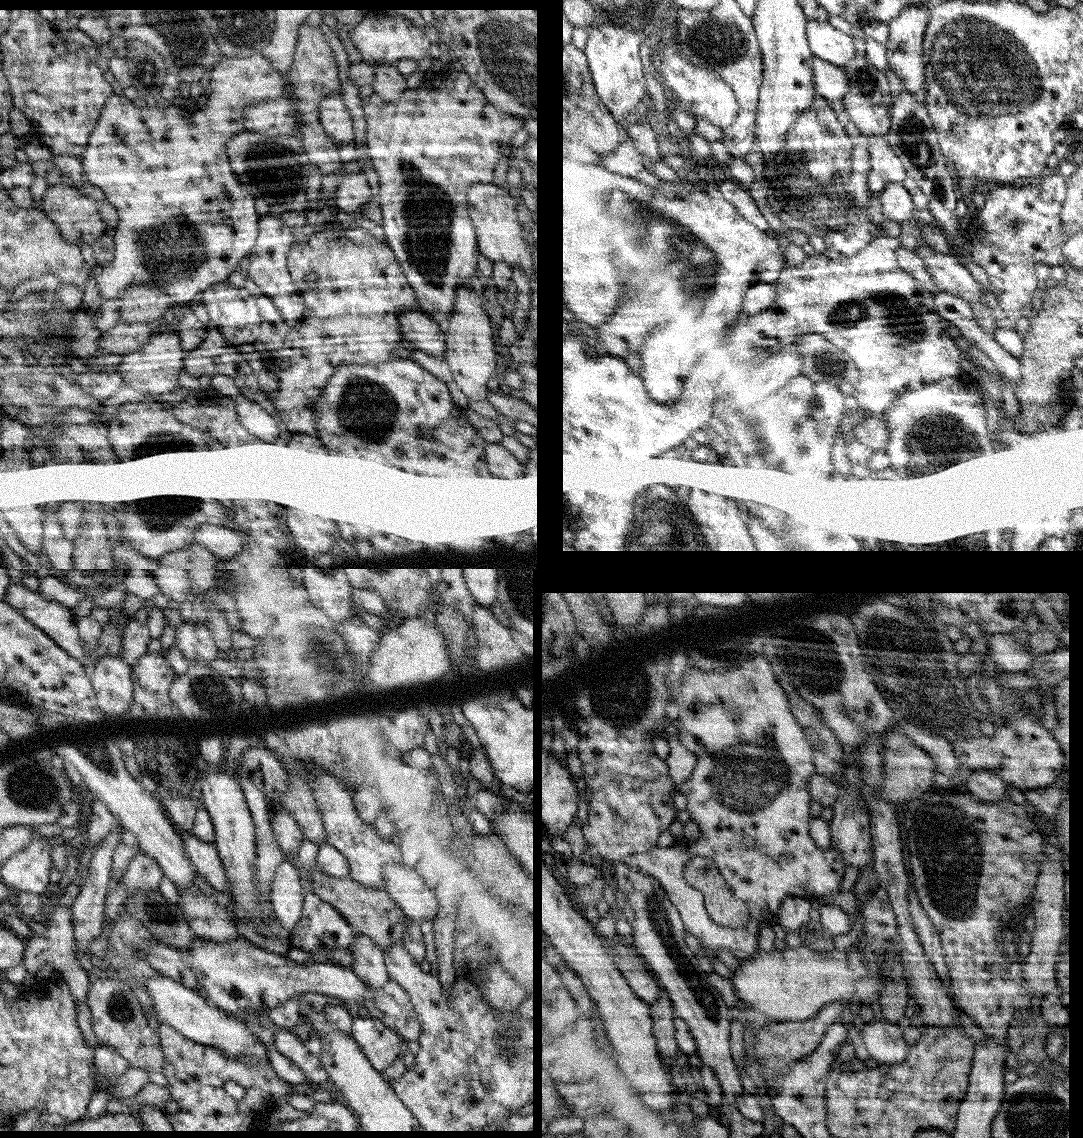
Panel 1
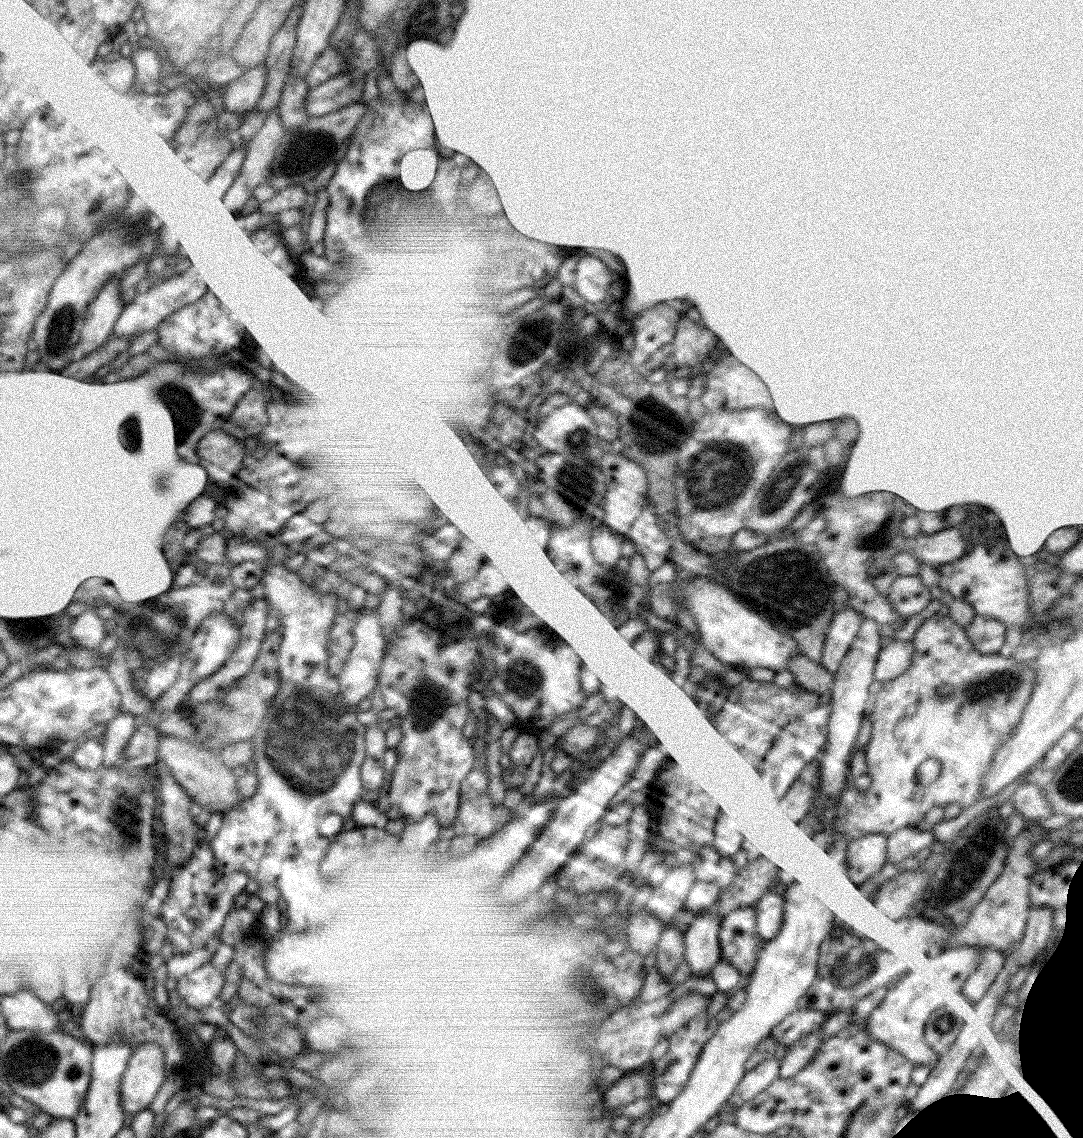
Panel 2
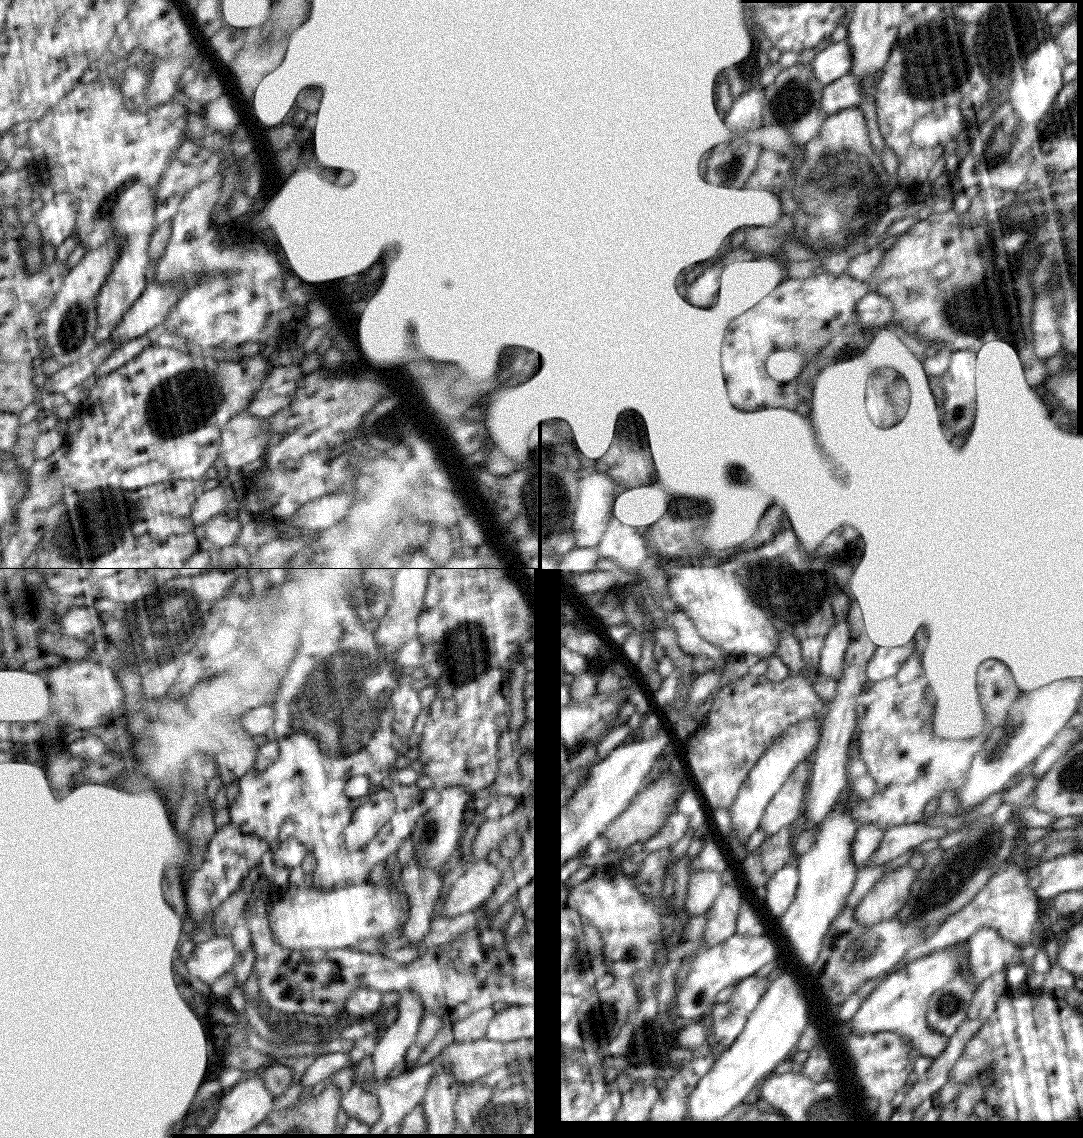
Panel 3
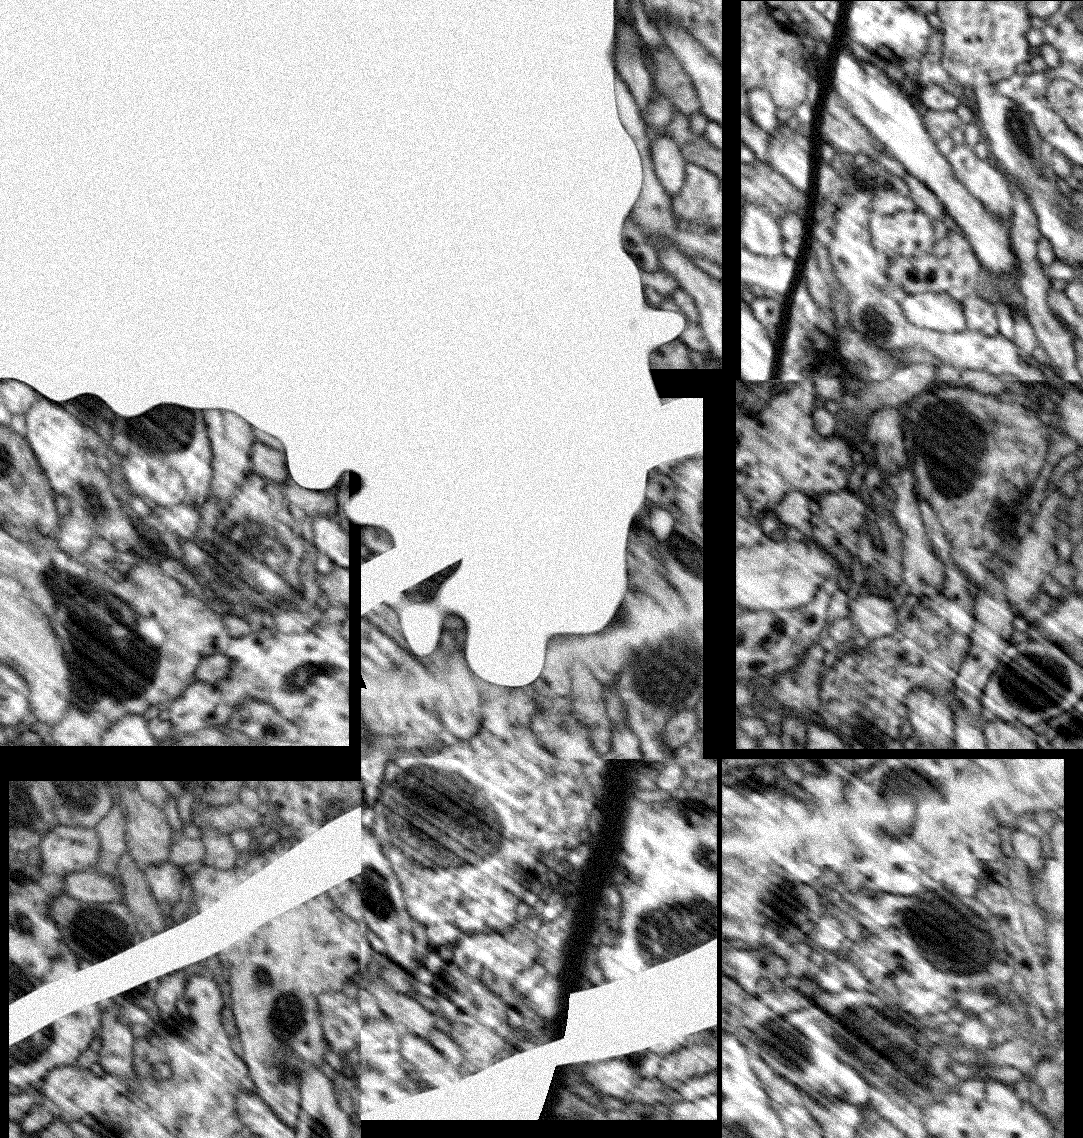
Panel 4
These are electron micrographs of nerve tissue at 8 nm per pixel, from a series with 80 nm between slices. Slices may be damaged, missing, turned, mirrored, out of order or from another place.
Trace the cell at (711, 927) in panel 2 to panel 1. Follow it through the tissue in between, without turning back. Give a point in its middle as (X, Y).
(368, 962)

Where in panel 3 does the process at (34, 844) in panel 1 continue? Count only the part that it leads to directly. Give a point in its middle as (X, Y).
(1074, 871)

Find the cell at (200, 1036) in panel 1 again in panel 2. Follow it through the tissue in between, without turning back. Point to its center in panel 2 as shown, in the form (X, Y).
(900, 1021)

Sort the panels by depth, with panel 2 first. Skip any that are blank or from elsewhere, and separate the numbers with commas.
2, 3, 4, 1

